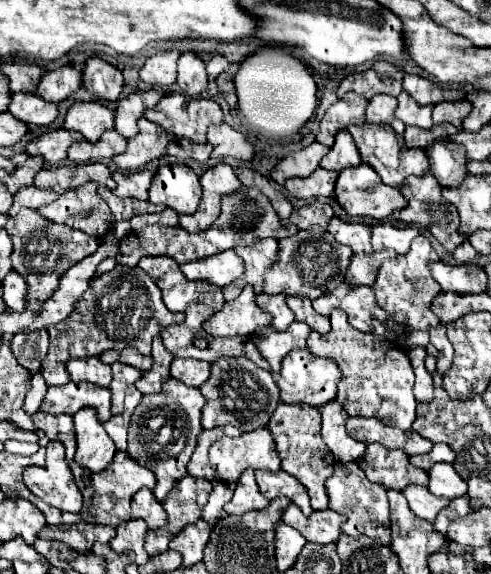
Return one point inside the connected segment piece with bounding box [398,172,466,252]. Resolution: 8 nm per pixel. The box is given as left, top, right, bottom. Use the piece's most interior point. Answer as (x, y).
(426, 207)

